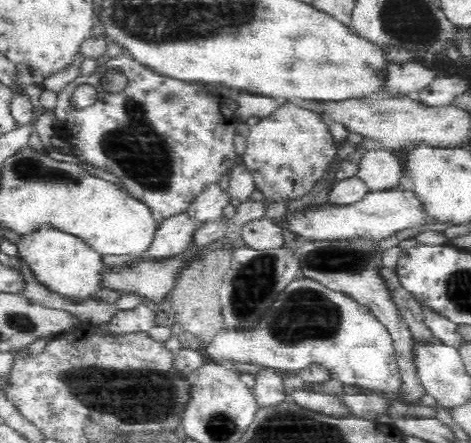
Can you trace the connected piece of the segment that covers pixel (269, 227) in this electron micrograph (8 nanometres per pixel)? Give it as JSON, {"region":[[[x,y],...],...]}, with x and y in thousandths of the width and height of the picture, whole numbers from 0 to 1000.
{"region":[[[565,490],[516,503],[501,519],[505,530],[512,530],[512,540],[520,544],[520,555],[537,564],[588,562],[605,549],[601,517]]]}

